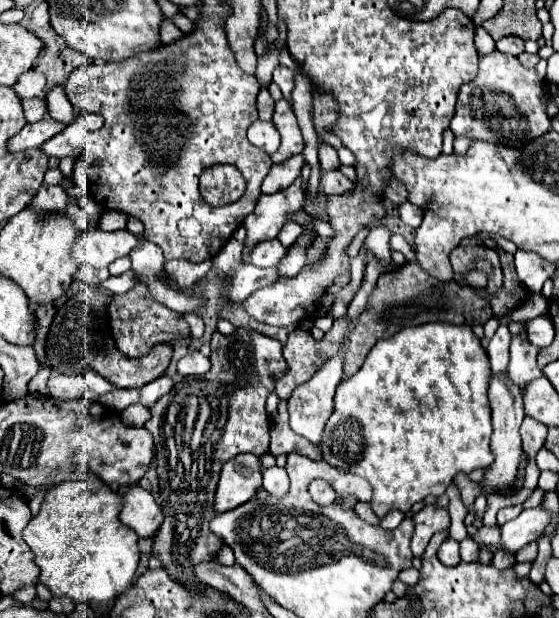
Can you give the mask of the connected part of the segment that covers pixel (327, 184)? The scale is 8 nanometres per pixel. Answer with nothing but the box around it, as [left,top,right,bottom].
[320,171,354,195]

